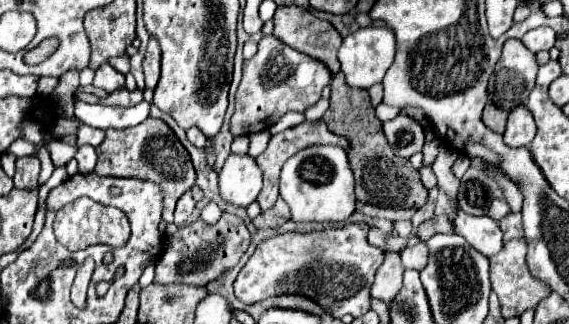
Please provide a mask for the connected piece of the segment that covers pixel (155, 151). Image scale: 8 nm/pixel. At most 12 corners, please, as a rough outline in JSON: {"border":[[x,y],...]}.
{"border":[[161,119],[108,129],[94,173],[164,191],[162,219],[192,189],[190,155]]}

